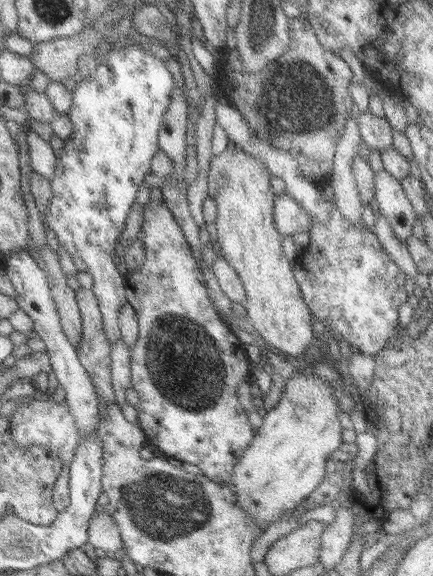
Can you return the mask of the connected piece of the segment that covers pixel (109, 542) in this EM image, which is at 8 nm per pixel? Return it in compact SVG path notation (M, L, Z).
M95 511L87 521L87 541L98 554L111 555L120 550L122 546L119 532L111 516L105 511Z

